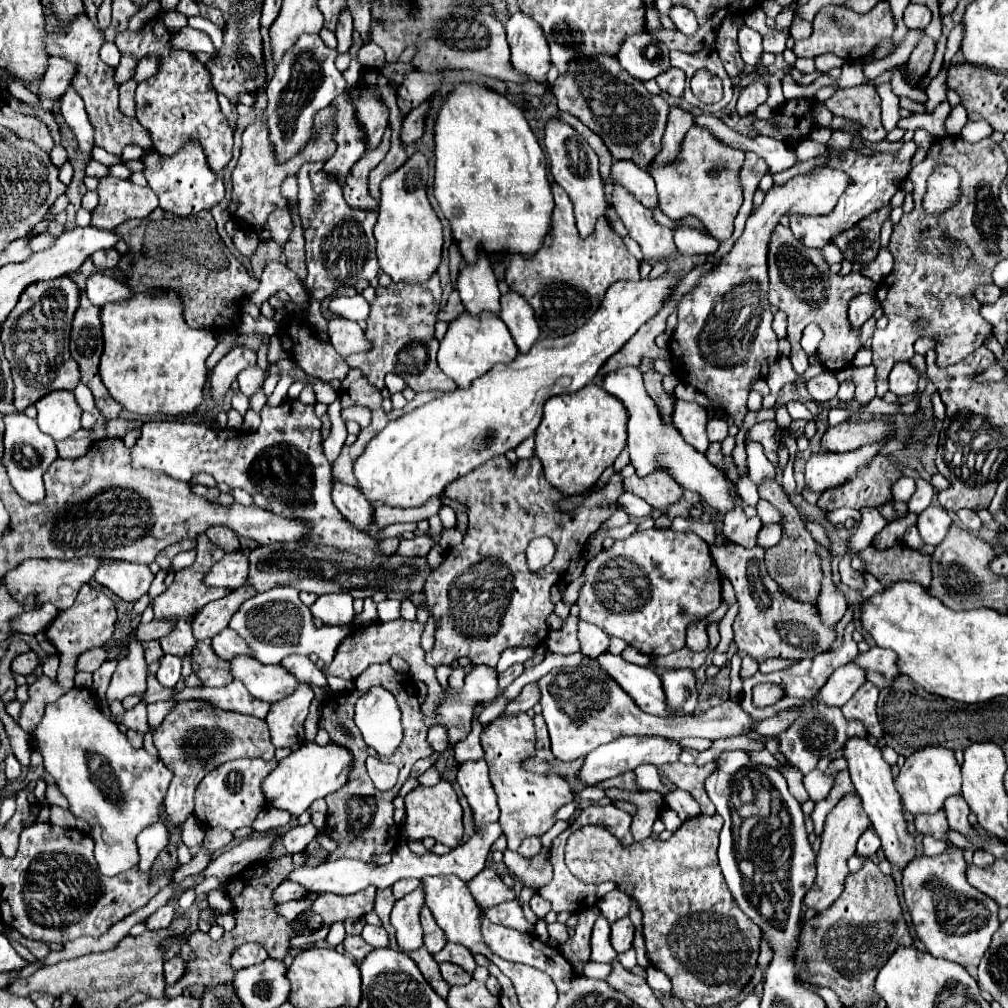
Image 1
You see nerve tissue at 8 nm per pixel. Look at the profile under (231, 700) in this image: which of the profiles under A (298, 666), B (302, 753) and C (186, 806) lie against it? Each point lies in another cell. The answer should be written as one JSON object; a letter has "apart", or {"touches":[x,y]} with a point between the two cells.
{"A":"apart","B":"apart","C":{"touches":[221,708]}}

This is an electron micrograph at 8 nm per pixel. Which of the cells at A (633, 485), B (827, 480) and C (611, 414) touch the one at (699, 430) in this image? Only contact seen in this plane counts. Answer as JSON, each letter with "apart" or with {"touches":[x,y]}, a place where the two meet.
{"A":"apart","B":"apart","C":"apart"}

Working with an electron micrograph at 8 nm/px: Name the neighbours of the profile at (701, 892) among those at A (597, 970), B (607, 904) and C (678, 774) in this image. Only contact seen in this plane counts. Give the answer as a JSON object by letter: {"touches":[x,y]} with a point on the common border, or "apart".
{"A":"apart","B":{"touches":[623,892]},"C":{"touches":[707,815]}}

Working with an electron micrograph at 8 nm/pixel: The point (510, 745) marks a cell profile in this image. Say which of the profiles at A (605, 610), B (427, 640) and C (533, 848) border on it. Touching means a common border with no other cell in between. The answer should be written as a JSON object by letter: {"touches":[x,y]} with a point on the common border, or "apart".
{"A":"apart","B":"apart","C":{"touches":[527,838]}}

